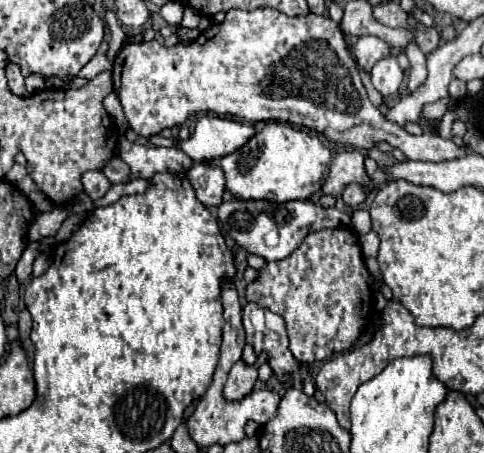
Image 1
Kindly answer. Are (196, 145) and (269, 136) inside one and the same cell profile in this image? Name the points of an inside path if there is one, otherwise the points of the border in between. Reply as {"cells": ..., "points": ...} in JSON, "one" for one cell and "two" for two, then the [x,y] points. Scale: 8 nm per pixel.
{"cells":"two","points":[[206,162],[207,160],[227,156],[227,154],[235,152],[235,150],[244,146],[256,132]]}

